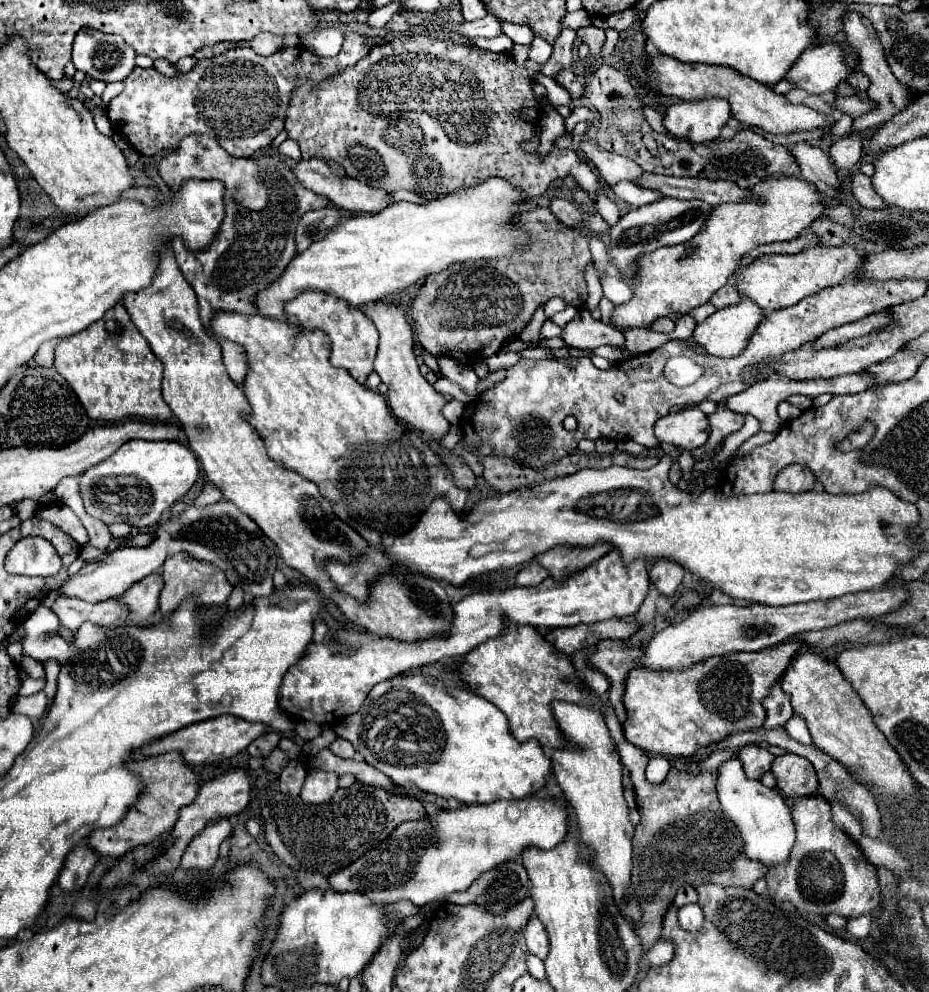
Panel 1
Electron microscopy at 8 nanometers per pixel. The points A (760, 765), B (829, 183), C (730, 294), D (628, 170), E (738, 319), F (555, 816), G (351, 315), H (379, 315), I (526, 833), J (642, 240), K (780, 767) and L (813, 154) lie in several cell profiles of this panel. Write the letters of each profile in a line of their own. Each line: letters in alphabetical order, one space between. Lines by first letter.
A
B L
C
D
E
F I
G
H
J
K

